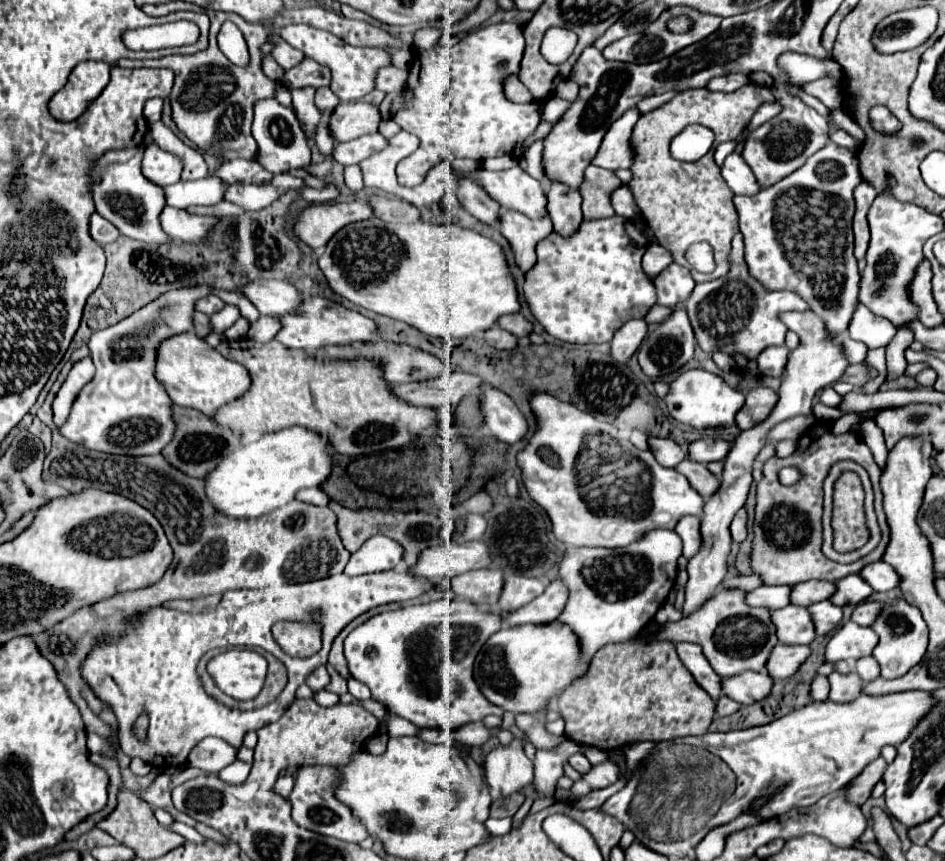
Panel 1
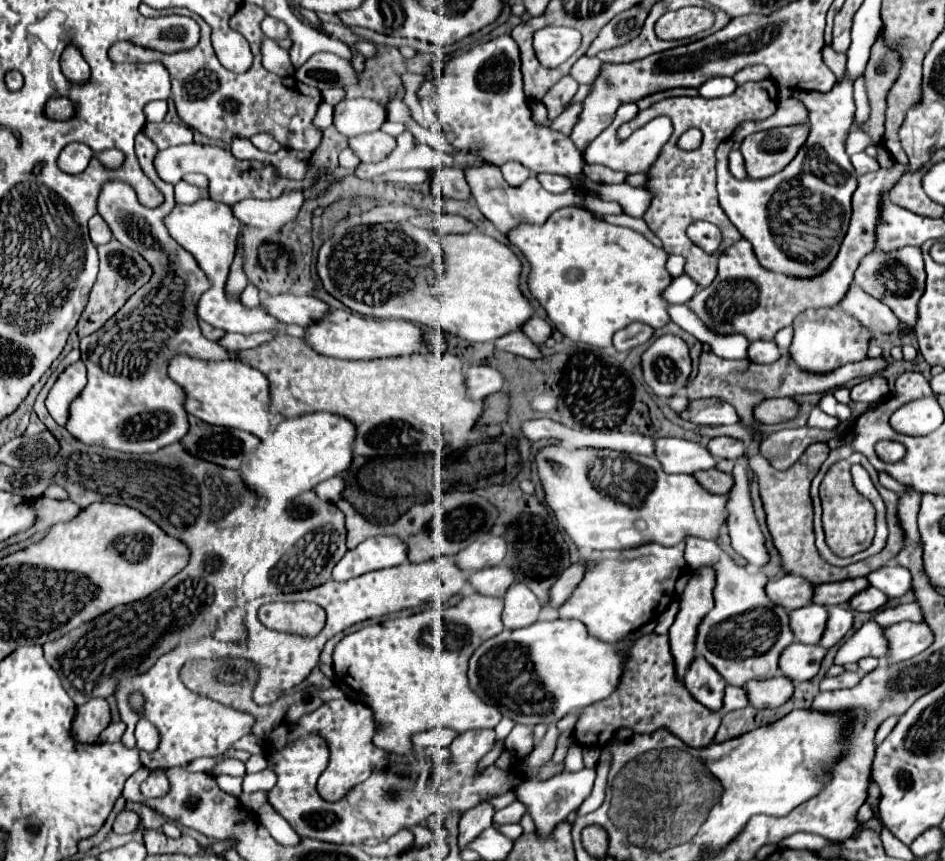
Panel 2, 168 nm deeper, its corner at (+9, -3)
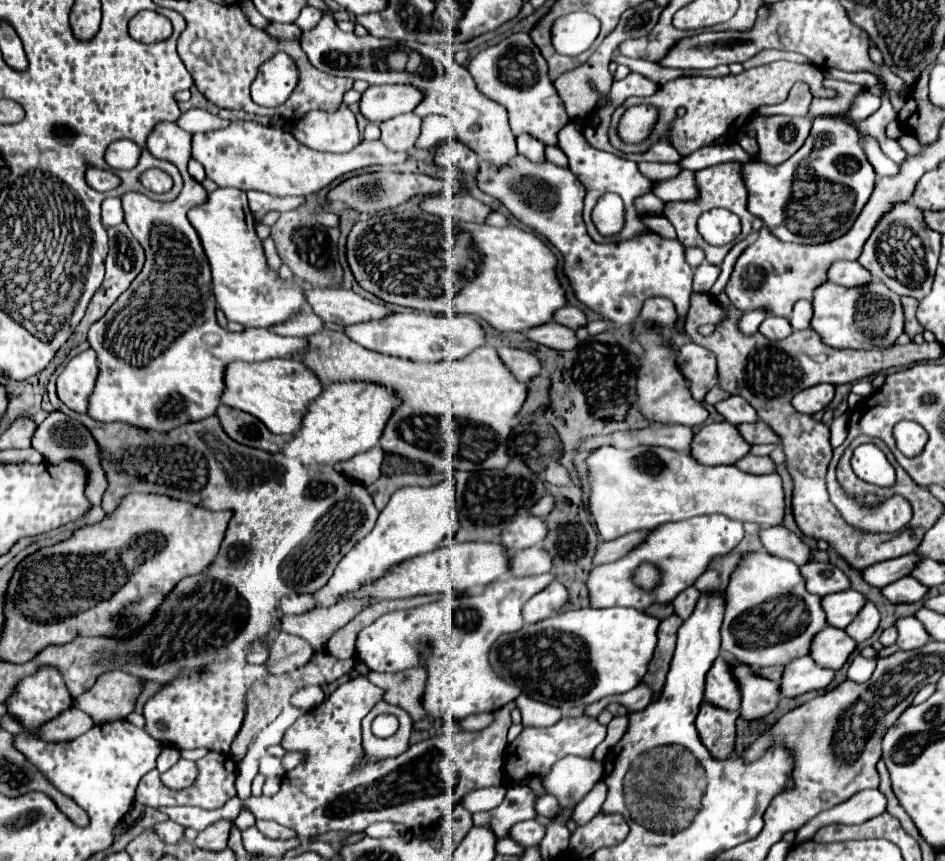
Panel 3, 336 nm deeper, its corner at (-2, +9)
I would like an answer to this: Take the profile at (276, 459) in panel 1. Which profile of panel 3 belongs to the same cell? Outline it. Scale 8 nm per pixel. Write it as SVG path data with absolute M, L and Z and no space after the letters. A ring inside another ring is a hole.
M333 382L321 396L309 406L309 412L303 418L303 426L295 438L285 442L283 454L295 456L301 464L337 464L349 460L355 454L367 452L379 442L379 436L391 418L391 412L399 408L401 400L395 396L395 390L365 382Z

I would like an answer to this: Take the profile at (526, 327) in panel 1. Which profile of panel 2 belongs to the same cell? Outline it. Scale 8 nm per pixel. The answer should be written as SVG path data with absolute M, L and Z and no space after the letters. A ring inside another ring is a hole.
M530 318L528 322L524 322L524 326L520 326L520 330L536 344L542 344L548 340L552 328L544 318Z

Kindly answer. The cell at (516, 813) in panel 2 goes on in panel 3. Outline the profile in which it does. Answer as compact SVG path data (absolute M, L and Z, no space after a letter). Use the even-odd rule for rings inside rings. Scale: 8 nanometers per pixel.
M555 796L537 798L535 808L537 808L537 812L539 812L541 816L549 816L549 818L555 818L555 816L561 812L561 806L559 806L559 802L555 802Z

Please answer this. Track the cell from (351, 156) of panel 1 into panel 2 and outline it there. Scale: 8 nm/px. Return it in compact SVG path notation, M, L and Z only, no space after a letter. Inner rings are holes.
M380 130L372 134L360 134L348 140L348 148L360 158L360 162L380 162L394 150L394 146L394 138Z

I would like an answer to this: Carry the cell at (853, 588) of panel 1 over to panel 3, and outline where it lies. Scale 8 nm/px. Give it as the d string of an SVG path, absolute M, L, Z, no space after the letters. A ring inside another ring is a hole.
M905 576L883 588L883 594L891 602L921 602L927 596L929 588L923 586L913 576Z

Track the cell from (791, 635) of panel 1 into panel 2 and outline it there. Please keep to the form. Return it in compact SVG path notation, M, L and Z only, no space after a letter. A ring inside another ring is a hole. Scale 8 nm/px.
M808 604L804 608L788 612L788 616L790 616L788 618L790 628L792 628L798 642L818 644L818 640L822 638L822 632L824 632L826 618L828 618L828 612L824 606Z

